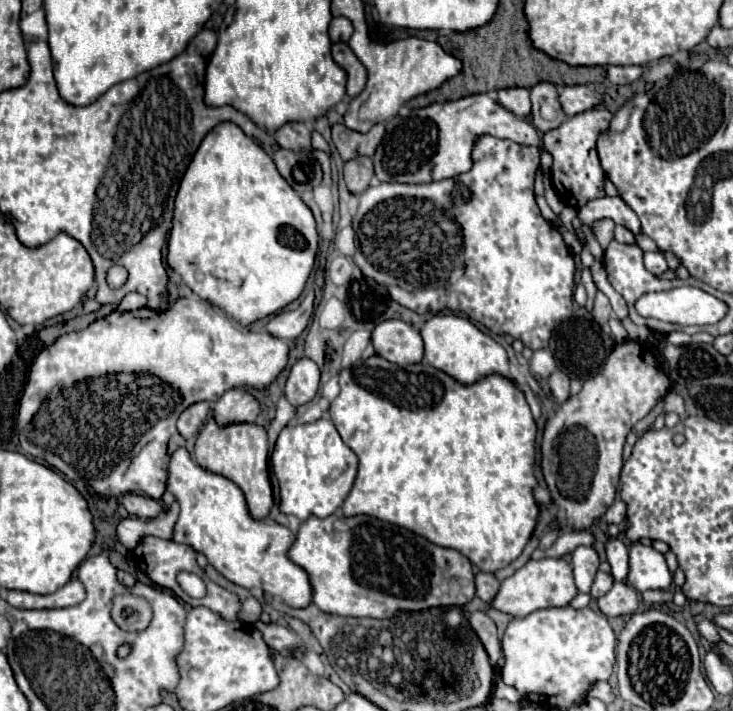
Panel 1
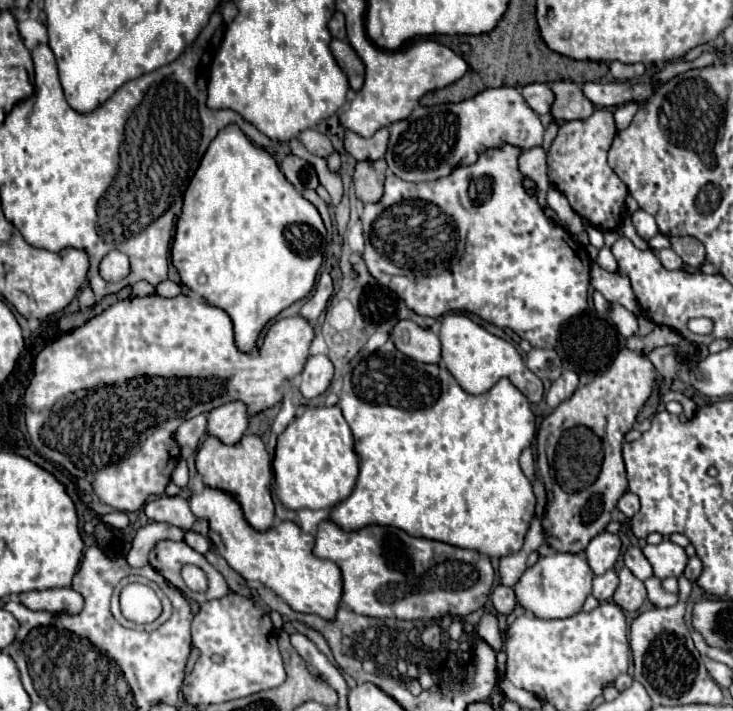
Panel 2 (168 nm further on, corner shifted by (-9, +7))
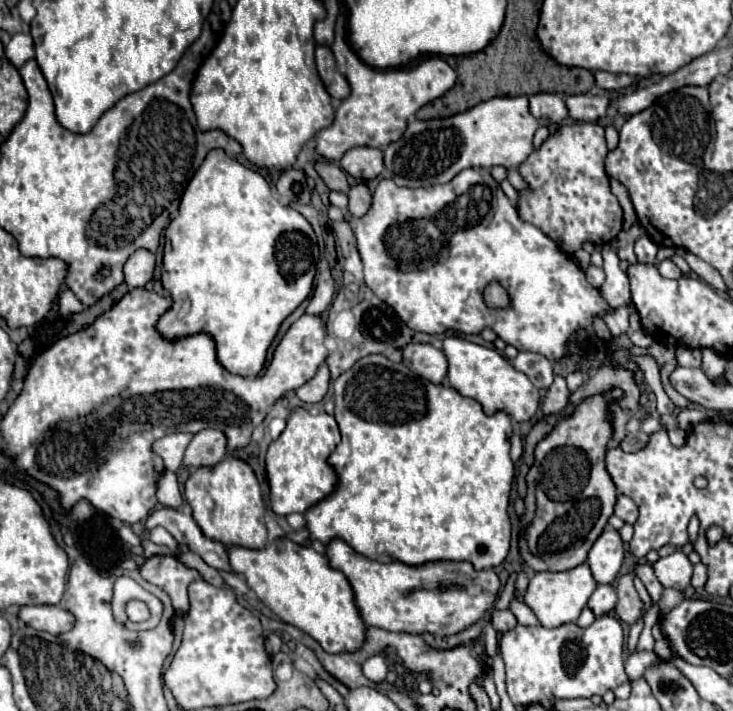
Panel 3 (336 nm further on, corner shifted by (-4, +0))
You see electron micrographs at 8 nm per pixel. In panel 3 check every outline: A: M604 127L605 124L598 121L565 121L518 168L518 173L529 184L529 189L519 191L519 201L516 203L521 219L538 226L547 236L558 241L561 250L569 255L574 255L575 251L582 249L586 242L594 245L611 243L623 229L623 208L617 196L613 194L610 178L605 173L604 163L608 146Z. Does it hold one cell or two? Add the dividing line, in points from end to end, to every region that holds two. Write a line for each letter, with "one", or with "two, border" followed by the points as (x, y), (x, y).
A: one

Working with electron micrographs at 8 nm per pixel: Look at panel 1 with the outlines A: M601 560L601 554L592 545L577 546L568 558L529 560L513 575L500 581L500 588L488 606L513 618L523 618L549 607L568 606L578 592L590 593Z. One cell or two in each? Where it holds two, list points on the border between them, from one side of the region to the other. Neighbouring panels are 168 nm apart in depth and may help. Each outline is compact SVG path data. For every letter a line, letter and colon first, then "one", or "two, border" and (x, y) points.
A: two, border (568, 557), (574, 585), (578, 591)

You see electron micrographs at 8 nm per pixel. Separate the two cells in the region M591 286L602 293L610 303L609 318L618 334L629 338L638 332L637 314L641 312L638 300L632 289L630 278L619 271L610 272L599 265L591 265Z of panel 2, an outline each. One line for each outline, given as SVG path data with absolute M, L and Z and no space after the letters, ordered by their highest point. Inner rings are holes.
M595 263L591 266L590 288L602 293L610 305L622 305L627 311L635 314L641 312L641 307L639 307L638 300L632 289L630 278L620 274L617 270L616 272L606 271Z
M611 304L608 314L617 328L618 334L624 338L629 338L638 332L637 314L627 311L625 307L618 304Z

